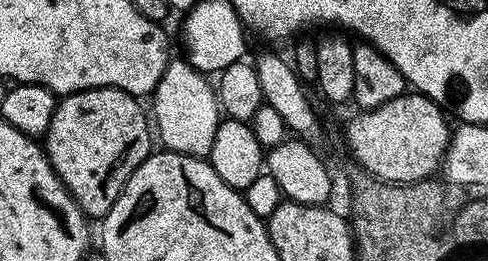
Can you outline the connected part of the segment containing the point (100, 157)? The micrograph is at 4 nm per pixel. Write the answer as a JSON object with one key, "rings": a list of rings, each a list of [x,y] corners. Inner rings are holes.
{"rings":[[[92,87],[64,96],[53,110],[51,125],[43,137],[43,150],[49,157],[54,173],[60,177],[61,184],[90,220],[100,220],[109,212],[125,188],[125,183],[133,176],[133,171],[154,150],[155,139],[151,134],[146,108],[144,111],[137,103],[140,103],[138,96],[128,95],[117,87]]]}

